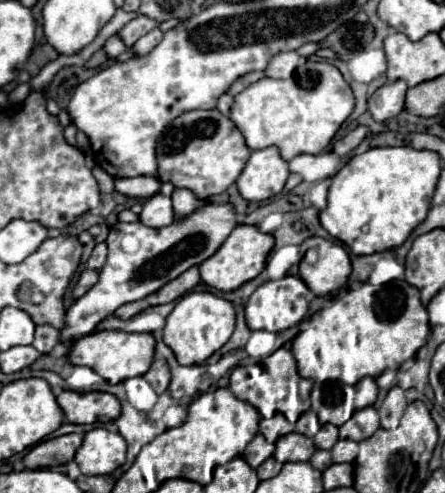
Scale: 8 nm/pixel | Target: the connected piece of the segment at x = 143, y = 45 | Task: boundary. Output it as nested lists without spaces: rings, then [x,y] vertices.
[[[159,27],[151,29],[147,35],[143,35],[143,37],[133,45],[135,55],[139,55],[139,53],[149,53],[161,39],[163,39],[163,31],[161,31]]]

